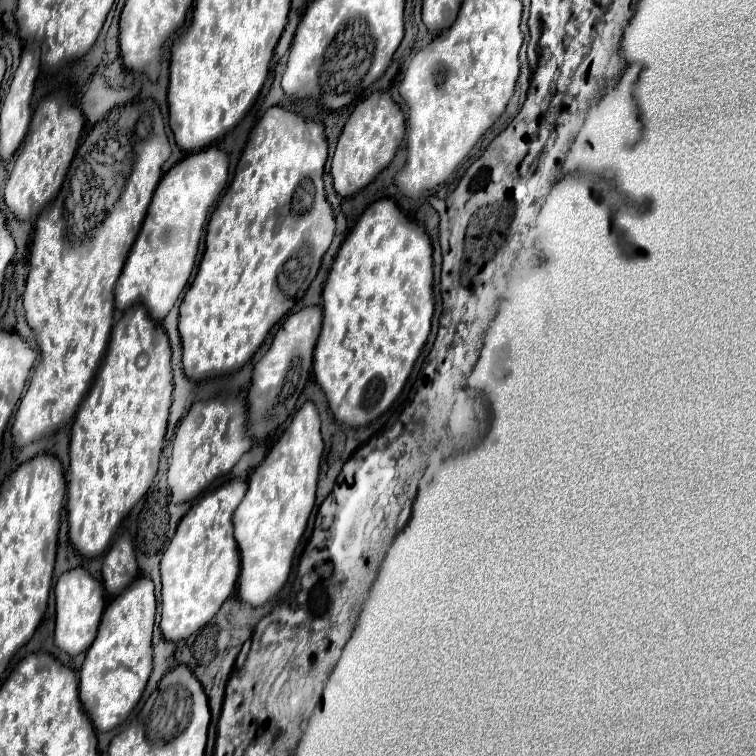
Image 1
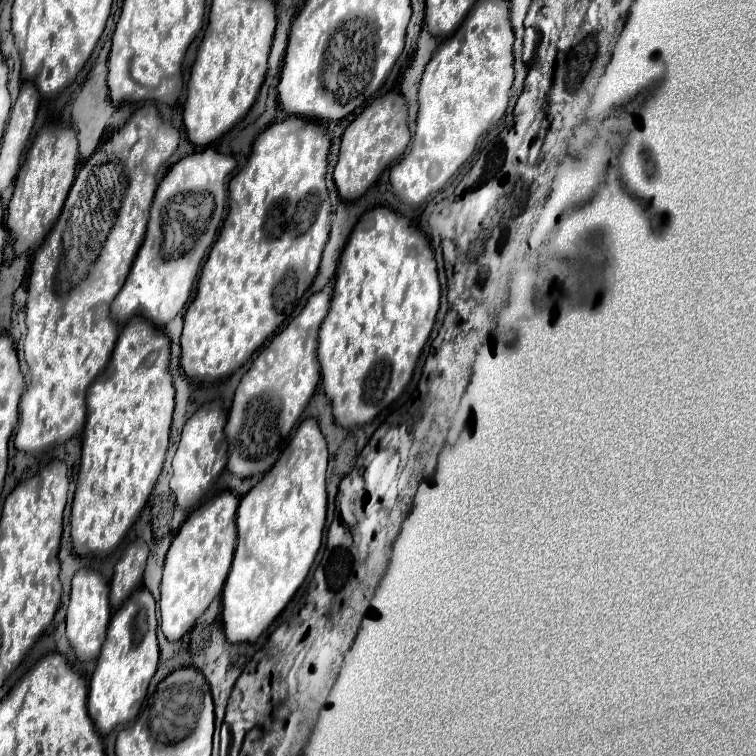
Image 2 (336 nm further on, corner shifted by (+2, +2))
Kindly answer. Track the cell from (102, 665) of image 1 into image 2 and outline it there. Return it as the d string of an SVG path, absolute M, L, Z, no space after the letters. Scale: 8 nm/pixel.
M140 588L116 610L110 620L106 642L90 678L88 714L100 734L110 734L118 724L130 722L138 716L148 684L158 666L156 640L156 602L146 588Z

